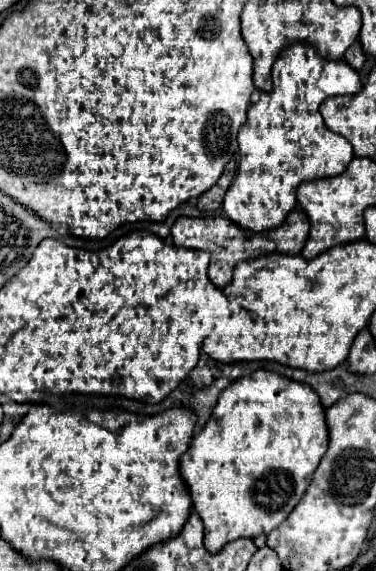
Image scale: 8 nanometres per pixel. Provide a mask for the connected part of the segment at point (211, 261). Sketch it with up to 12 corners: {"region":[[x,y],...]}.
{"region":[[295,208],[279,228],[249,232],[223,216],[181,216],[173,244],[207,256],[223,288],[233,266],[269,252],[299,254],[309,218]]}

